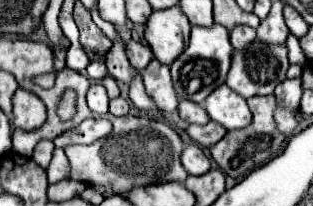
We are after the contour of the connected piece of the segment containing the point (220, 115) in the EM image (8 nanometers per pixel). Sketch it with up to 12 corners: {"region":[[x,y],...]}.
{"region":[[227,85],[205,99],[213,121],[229,129],[251,123],[245,99]]}

